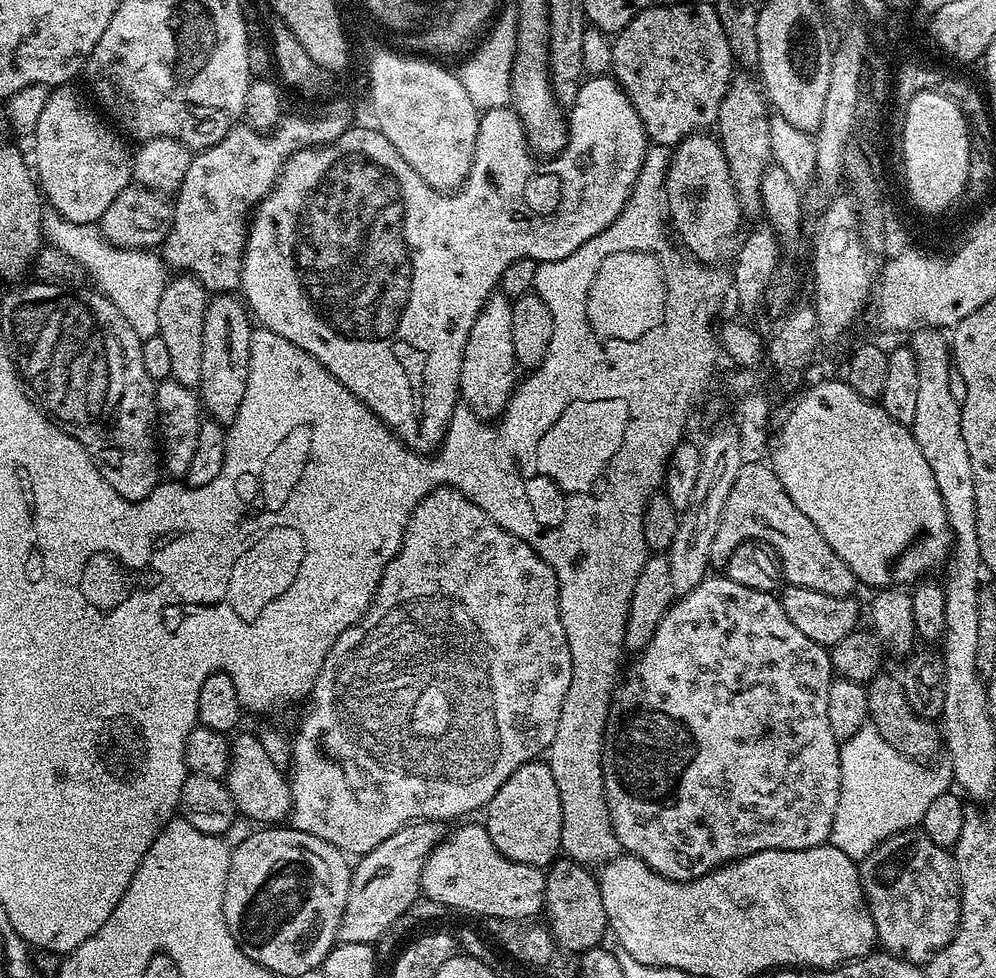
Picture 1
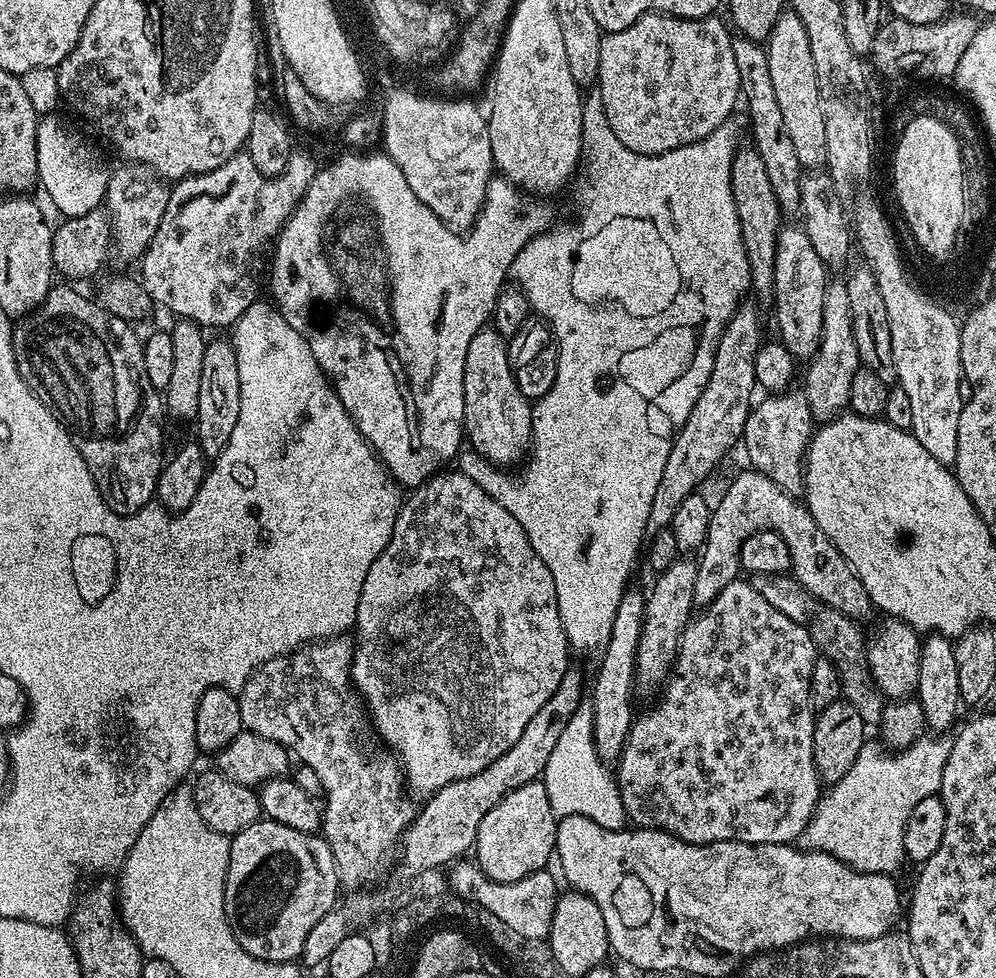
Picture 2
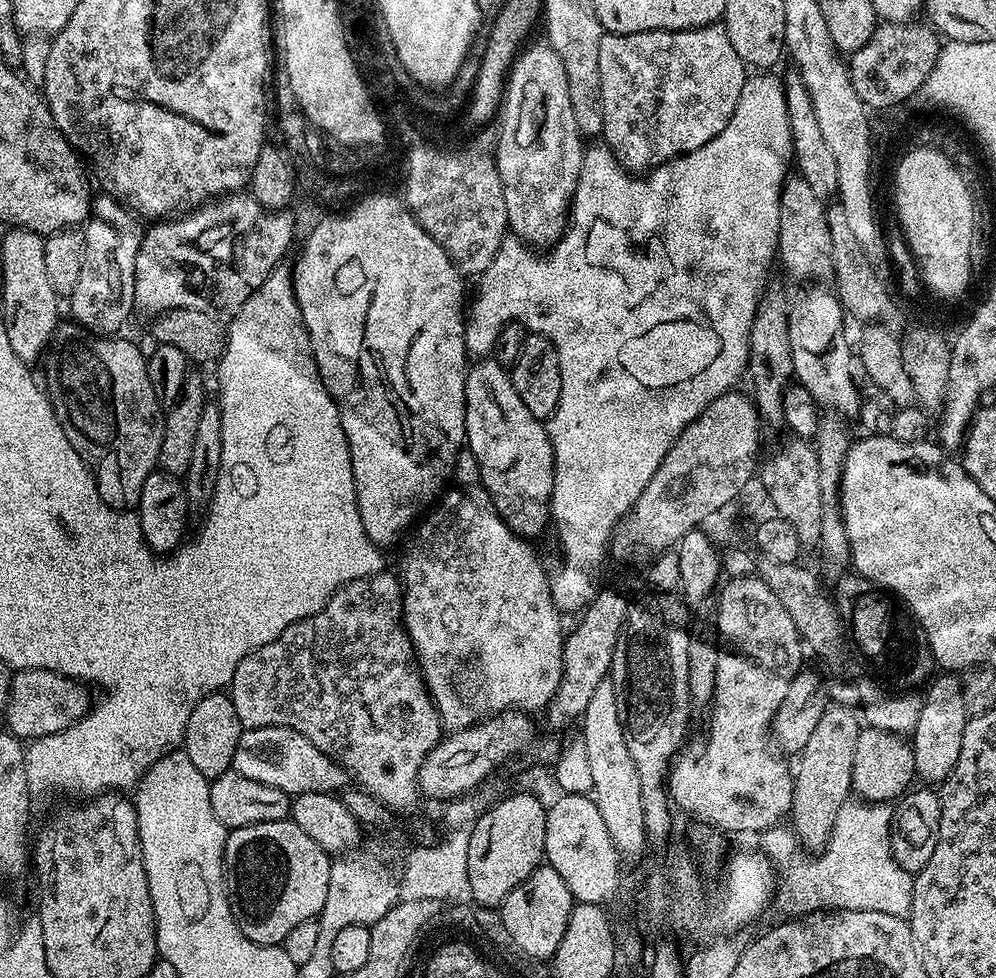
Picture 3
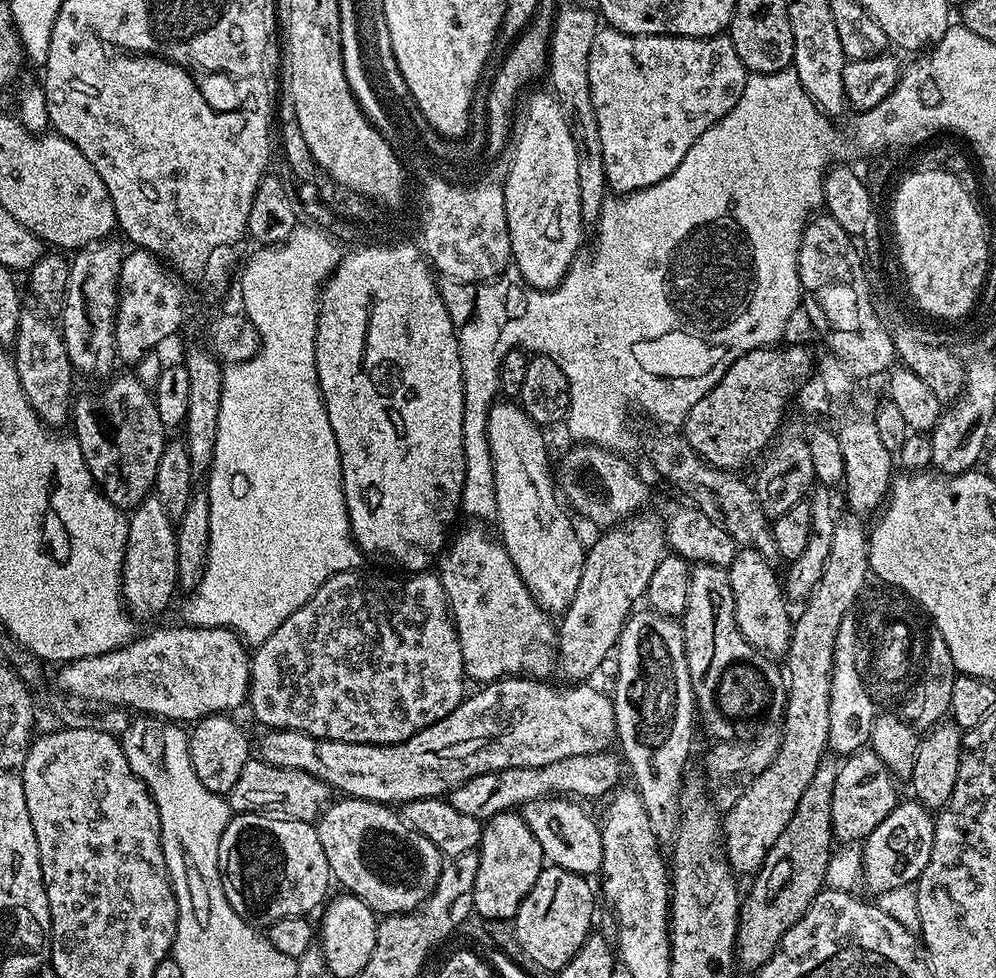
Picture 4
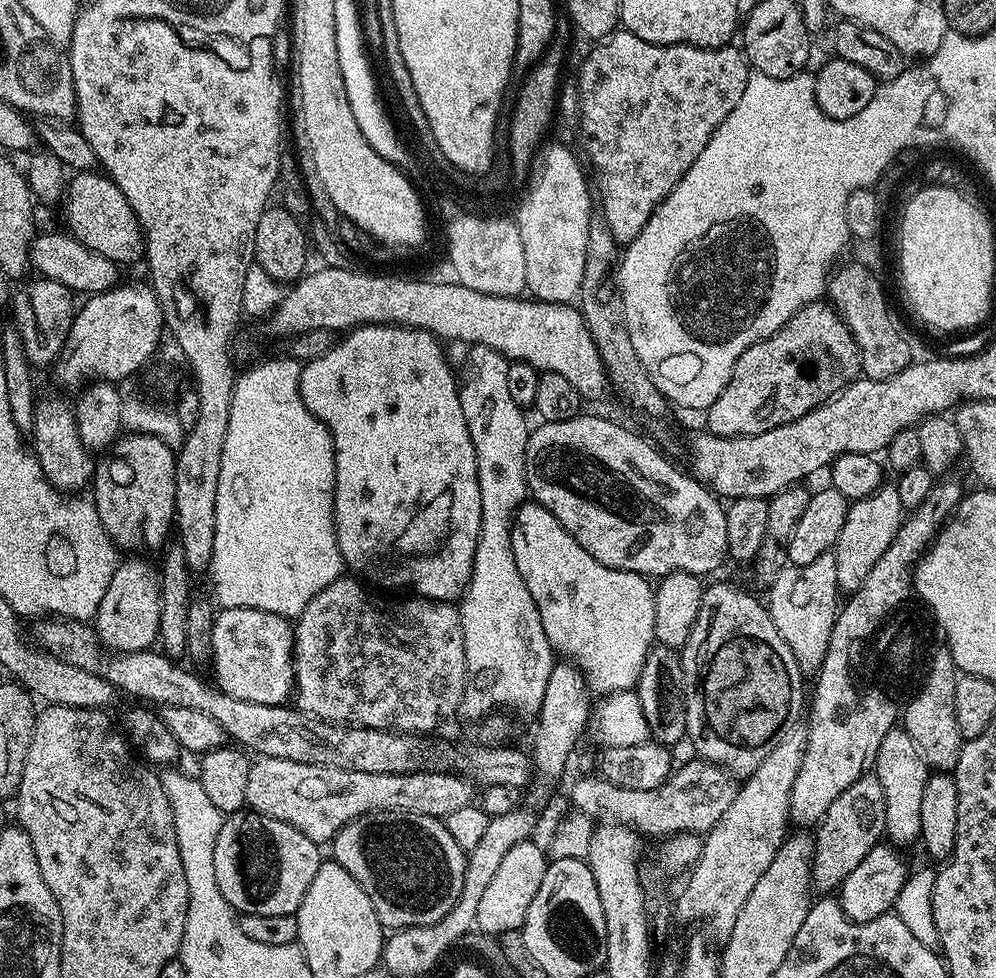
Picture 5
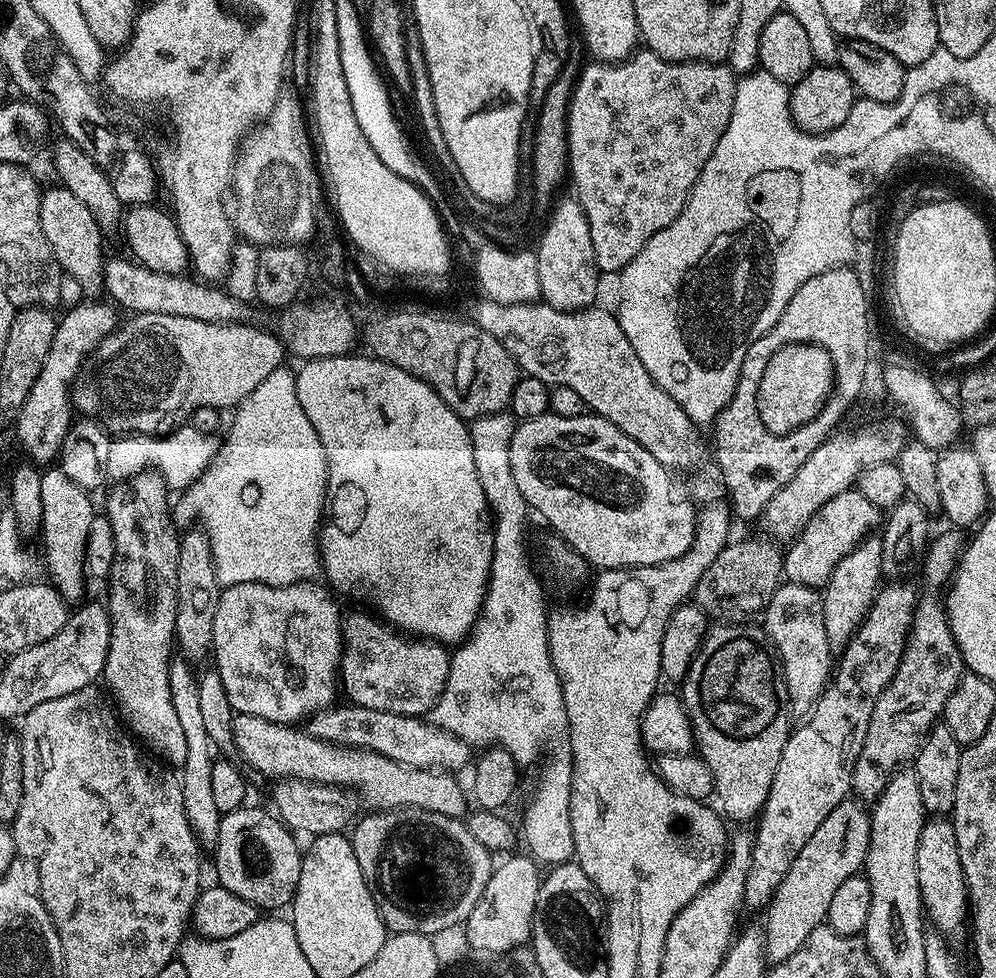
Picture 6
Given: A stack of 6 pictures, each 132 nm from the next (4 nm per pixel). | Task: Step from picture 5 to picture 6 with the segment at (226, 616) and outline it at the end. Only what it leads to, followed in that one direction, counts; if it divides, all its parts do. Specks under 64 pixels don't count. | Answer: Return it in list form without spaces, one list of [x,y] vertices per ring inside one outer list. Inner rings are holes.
[[[244,582],[221,591],[218,614],[214,614],[211,651],[214,660],[216,656],[214,668],[220,673],[222,686],[226,686],[226,698],[230,698],[233,713],[254,714],[275,724],[292,726],[298,722],[295,720],[303,721],[333,707],[336,692],[338,696],[340,656],[344,652],[342,611],[335,599],[320,582],[288,584],[284,588]]]

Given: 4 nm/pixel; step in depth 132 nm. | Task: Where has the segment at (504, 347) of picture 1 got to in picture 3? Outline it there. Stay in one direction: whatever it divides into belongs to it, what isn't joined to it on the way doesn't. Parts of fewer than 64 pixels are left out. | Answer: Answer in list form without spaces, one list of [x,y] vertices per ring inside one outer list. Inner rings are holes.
[[[484,358],[473,363],[464,377],[464,434],[467,451],[472,451],[476,468],[480,471],[479,483],[490,494],[496,512],[518,535],[533,538],[544,527],[549,527],[553,515],[552,491],[556,485],[556,456],[552,453],[552,438],[545,421],[534,418],[529,408],[518,398],[509,369]]]

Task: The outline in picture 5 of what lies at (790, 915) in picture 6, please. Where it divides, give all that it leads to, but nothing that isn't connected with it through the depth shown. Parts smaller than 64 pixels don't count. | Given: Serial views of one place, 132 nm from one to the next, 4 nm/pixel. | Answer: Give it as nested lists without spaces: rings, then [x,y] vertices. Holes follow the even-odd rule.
[[[865,774],[858,778],[830,805],[830,810],[820,819],[814,832],[814,854],[812,855],[813,889],[828,894],[839,889],[840,883],[848,877],[850,870],[870,854],[875,844],[881,843],[886,822],[886,798],[882,794],[882,782],[875,774]]]

